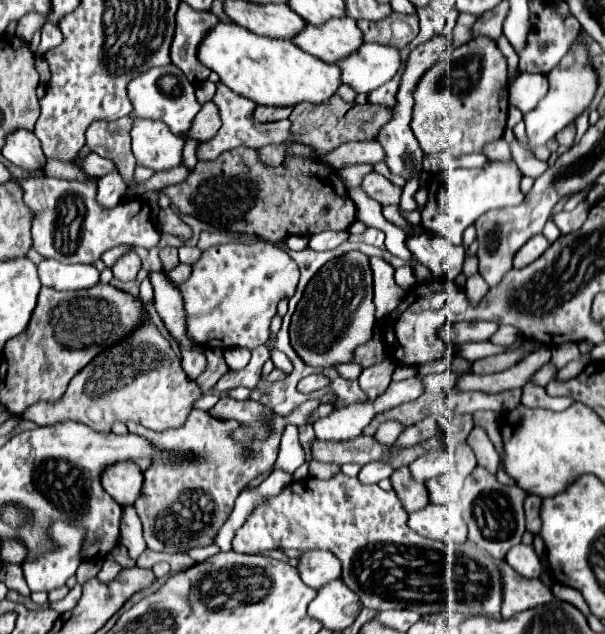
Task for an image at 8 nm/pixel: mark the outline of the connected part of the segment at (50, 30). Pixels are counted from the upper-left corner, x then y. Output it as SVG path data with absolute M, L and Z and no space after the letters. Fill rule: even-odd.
M46 20L44 28L42 28L42 40L40 40L40 46L38 46L36 54L44 56L44 52L48 52L50 48L56 48L58 44L62 44L62 40L64 40L62 30L54 24L48 24L48 20Z

